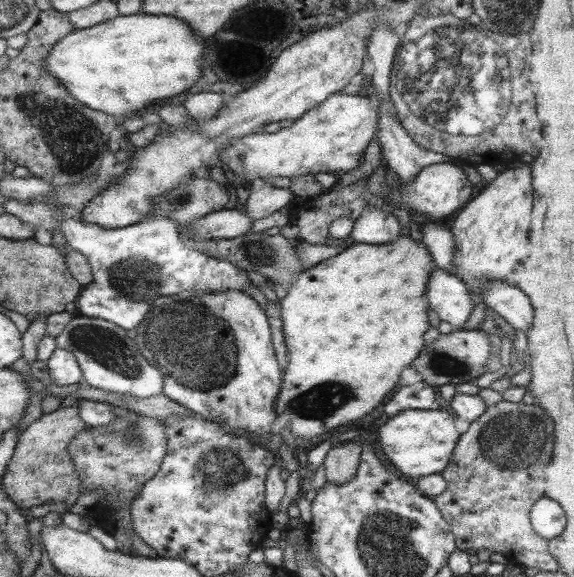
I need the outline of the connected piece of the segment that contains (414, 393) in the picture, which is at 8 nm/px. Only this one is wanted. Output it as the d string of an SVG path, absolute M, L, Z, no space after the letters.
M423 383L407 385L385 402L383 413L395 415L401 409L431 410L435 408L433 403L437 403L437 399L437 391L432 386Z

